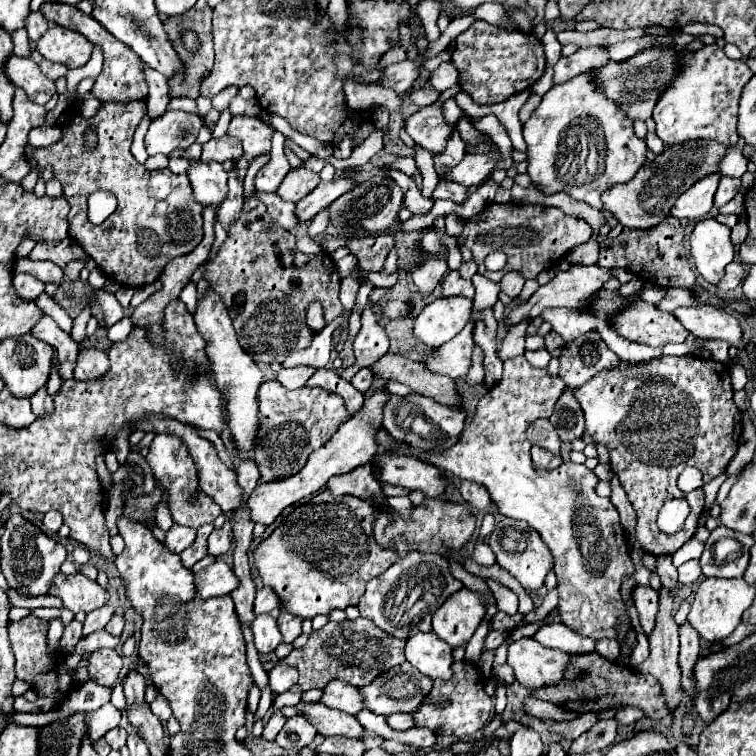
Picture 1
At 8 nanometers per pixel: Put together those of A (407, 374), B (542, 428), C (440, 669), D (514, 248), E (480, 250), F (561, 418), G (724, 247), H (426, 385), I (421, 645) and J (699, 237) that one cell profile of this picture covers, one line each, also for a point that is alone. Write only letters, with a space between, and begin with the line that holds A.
A H
B
C I
D E
F
G J

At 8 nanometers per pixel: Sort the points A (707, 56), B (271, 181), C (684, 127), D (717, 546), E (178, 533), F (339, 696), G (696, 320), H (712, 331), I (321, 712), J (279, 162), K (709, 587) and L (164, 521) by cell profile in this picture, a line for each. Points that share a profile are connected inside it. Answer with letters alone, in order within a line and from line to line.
A C
B J
D
E
F
G H
I
K
L

